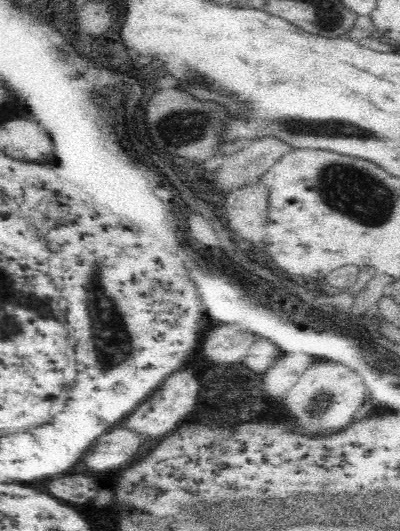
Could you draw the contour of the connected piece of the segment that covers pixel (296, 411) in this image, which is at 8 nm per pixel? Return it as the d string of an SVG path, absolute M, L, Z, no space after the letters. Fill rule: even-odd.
M316 362L309 366L296 386L292 386L284 398L288 414L294 418L300 434L318 436L344 430L352 420L354 412L364 404L366 388L358 374L336 362Z

